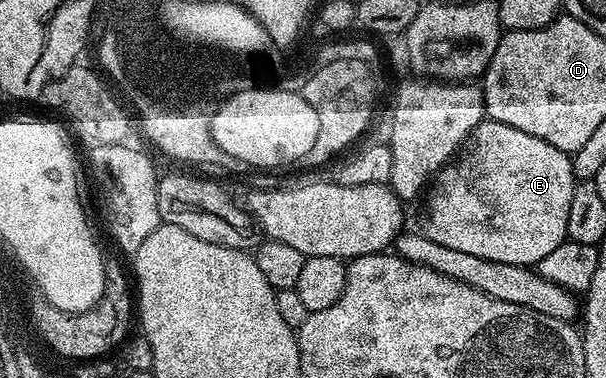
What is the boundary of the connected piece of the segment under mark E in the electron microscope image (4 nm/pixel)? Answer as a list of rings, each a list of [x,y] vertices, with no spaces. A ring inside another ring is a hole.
[[[486,119],[473,132],[460,156],[432,182],[423,232],[435,243],[443,243],[443,247],[467,251],[467,255],[479,255],[479,259],[535,267],[539,259],[567,239],[567,215],[571,212],[574,184],[570,154],[551,147],[551,143],[543,143],[543,139],[535,139],[535,135],[527,135],[527,131]]]

